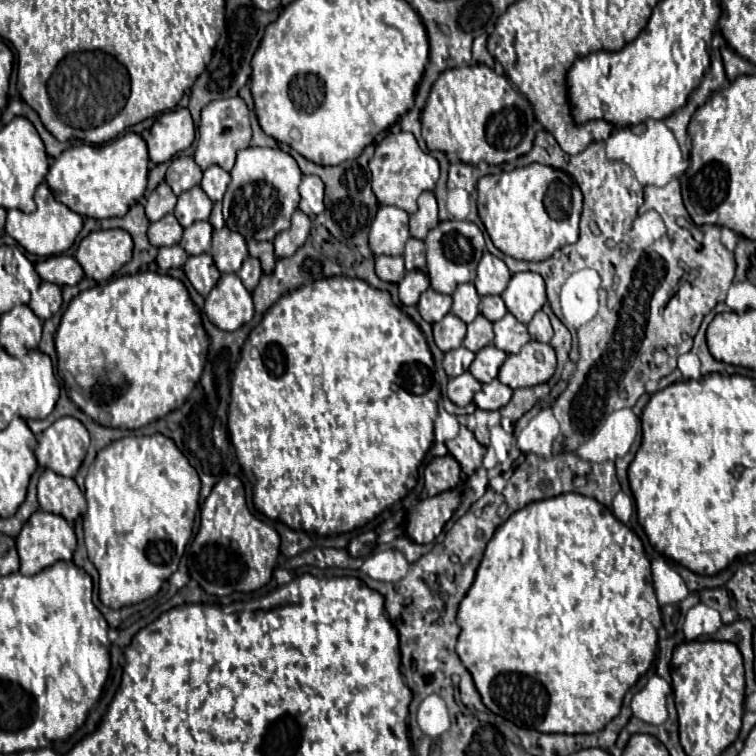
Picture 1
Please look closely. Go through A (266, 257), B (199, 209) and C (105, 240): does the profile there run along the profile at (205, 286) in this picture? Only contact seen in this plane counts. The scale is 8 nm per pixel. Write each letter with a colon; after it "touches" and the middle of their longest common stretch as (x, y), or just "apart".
A: apart
B: apart
C: apart

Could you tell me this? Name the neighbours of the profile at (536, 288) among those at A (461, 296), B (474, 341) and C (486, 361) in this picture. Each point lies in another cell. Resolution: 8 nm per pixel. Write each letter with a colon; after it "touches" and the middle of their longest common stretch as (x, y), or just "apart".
A: apart
B: apart
C: apart

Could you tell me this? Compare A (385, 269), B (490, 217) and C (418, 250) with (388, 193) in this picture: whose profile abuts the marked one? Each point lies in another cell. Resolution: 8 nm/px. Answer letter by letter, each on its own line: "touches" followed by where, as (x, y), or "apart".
A: apart
B: apart
C: apart

